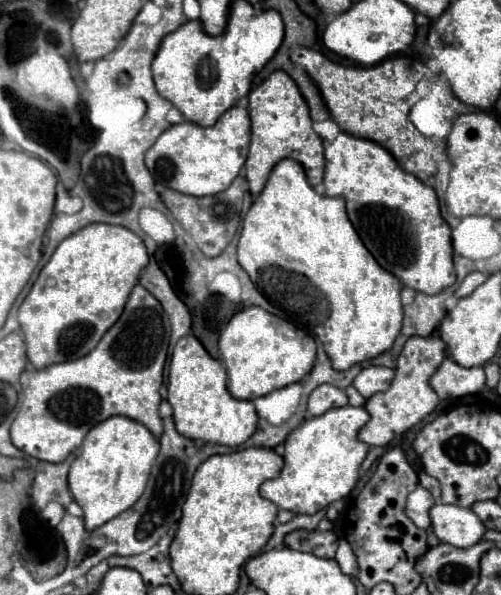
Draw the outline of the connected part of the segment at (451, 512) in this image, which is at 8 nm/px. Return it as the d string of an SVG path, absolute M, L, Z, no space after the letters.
M437 503L431 507L429 515L435 537L441 543L449 543L459 549L475 545L485 533L485 525L471 509Z

